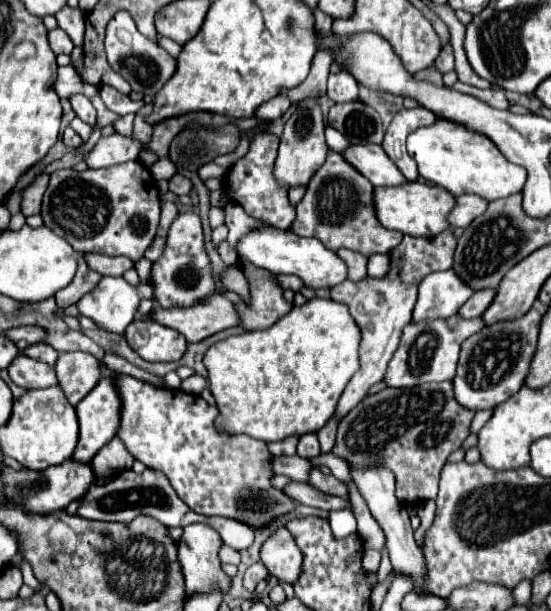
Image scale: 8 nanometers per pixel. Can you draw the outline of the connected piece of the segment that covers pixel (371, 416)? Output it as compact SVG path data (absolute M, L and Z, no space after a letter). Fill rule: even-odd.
M452 381L424 383L410 389L382 389L362 399L338 425L336 445L332 453L344 459L350 467L386 467L396 475L396 497L402 505L416 505L422 501L436 499L440 471L446 457L456 451L468 437L468 427L474 411L466 411L452 393Z

